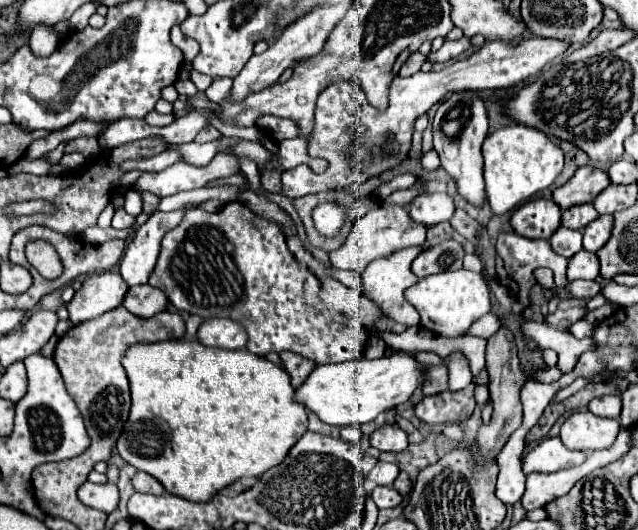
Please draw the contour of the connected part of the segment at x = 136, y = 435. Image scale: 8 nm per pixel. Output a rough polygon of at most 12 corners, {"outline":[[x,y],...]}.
{"outline":[[134,343],[120,457],[208,501],[306,433],[290,375]]}

